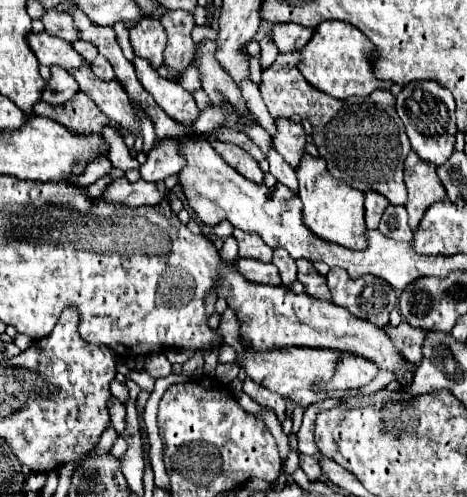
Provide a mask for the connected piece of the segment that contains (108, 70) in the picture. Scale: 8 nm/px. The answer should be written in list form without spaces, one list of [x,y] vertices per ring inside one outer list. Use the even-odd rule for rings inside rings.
[[[97,56],[97,58],[93,60],[91,70],[93,70],[93,74],[95,74],[99,80],[105,80],[105,82],[115,80],[115,72],[113,72],[111,64],[109,64],[109,62],[107,62],[103,56]]]

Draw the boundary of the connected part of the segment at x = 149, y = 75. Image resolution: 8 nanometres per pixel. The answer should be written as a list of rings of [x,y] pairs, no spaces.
[[[133,58],[133,66],[139,74],[139,80],[143,88],[155,98],[155,102],[161,106],[161,110],[171,116],[173,120],[179,120],[187,126],[193,124],[193,120],[199,116],[199,108],[193,100],[193,96],[179,86],[179,82],[173,82],[169,78],[161,78],[157,70],[147,62],[147,58]]]

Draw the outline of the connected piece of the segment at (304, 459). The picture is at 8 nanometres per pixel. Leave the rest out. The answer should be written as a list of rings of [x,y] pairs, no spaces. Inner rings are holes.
[[[299,456],[299,460],[301,460],[301,470],[309,476],[309,480],[317,480],[319,476],[321,476],[321,466],[319,466],[319,462],[317,462],[317,458],[313,458],[313,456]]]

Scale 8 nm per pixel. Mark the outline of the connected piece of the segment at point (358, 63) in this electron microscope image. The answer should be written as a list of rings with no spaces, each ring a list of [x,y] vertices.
[[[327,20],[315,28],[313,38],[301,50],[299,70],[311,86],[331,94],[333,98],[345,100],[349,96],[367,96],[377,88],[383,88],[383,90],[391,88],[389,80],[375,78],[373,66],[371,66],[373,52],[375,52],[375,46],[355,26],[345,24],[341,20]]]

